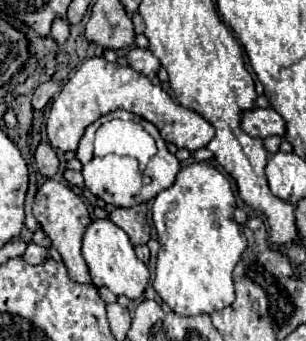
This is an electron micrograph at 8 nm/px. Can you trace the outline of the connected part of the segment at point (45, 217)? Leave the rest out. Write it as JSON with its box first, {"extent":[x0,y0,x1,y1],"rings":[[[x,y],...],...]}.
{"extent":[34,179,90,283],"rings":[[[48,179],[36,193],[34,217],[40,223],[40,227],[44,229],[44,233],[48,235],[48,239],[52,241],[52,247],[60,253],[60,257],[62,257],[66,269],[68,269],[70,279],[76,281],[76,283],[90,283],[88,265],[86,265],[86,261],[80,253],[84,225],[88,225],[88,221],[90,221],[90,213],[88,213],[84,201],[68,185]]]}

